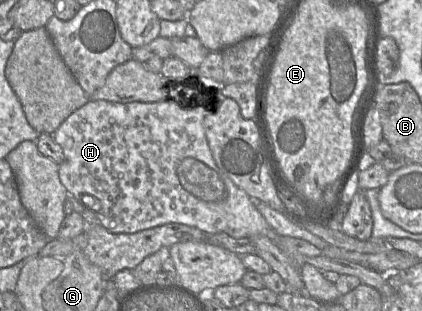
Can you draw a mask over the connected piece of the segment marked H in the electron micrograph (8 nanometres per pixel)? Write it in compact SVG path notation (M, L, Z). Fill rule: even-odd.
M190 86L183 89L175 89L174 91L175 93L170 91L169 99L159 102L117 103L106 100L89 100L82 107L75 110L52 134L54 141L59 144L63 150L63 161L58 164L58 174L61 183L69 193L69 196L74 196L81 204L83 196L92 195L95 197L98 200L98 204L92 200L88 200L88 208L86 206L85 208L96 216L98 224L112 233L135 233L168 223L179 223L196 227L208 233L226 233L233 238L263 235L270 240L276 240L278 236L277 233L257 210L250 196L243 189L236 186L216 165L203 127L203 119L207 115L207 109L202 107L202 105L193 109L187 108L193 105L200 105L200 100L203 98L205 100L205 97L200 95L199 92L192 92Z

